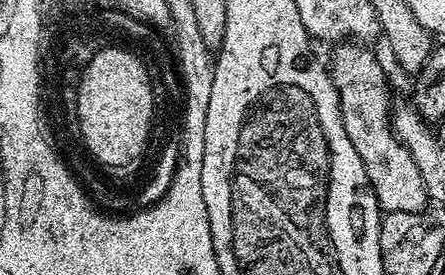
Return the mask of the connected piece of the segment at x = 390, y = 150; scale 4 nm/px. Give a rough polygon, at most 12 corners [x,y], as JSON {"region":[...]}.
{"region":[[358,42],[334,52],[344,130],[383,213],[428,204],[392,127],[382,64]]}

